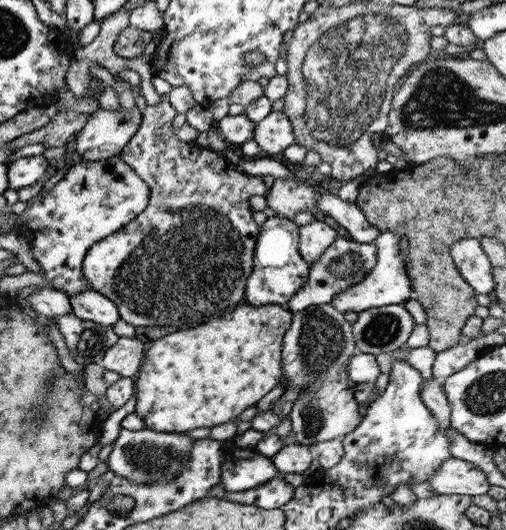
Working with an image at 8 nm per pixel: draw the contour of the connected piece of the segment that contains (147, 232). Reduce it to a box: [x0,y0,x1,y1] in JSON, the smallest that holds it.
[82,96,266,330]

